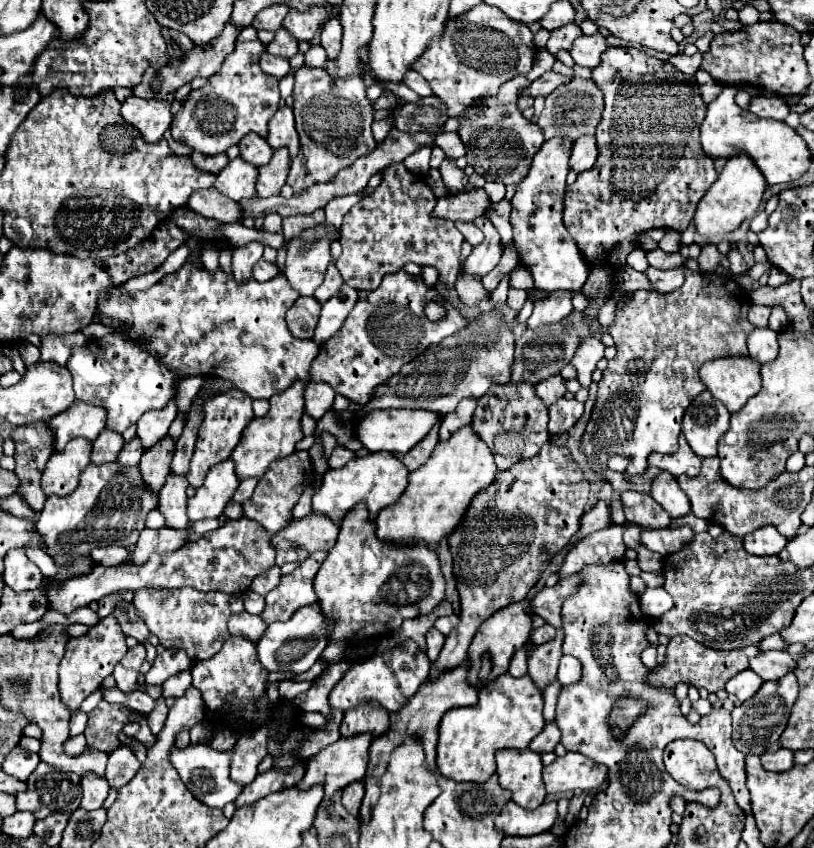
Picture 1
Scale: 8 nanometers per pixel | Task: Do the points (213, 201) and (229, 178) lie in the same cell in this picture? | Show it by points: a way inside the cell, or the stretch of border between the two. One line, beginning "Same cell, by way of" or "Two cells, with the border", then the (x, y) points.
Two cells, with the border (214, 187), (219, 192), (221, 192), (221, 194), (227, 196), (227, 198), (230, 198), (235, 202), (240, 202)

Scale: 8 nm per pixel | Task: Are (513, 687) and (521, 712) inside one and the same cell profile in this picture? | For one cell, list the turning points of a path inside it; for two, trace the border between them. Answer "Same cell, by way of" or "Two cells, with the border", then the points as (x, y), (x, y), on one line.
Same cell, by way of (521, 701)

